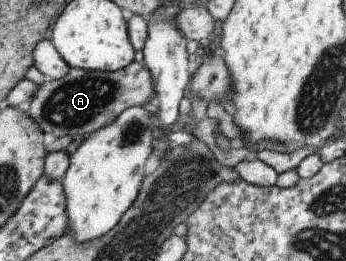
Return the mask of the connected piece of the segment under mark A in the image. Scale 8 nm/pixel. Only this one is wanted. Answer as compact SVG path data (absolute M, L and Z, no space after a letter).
M132 61L119 71L85 71L72 67L58 80L45 80L39 86L38 98L30 107L29 117L40 125L48 140L70 135L84 137L112 122L130 107L142 107L155 100L152 73L143 63Z

